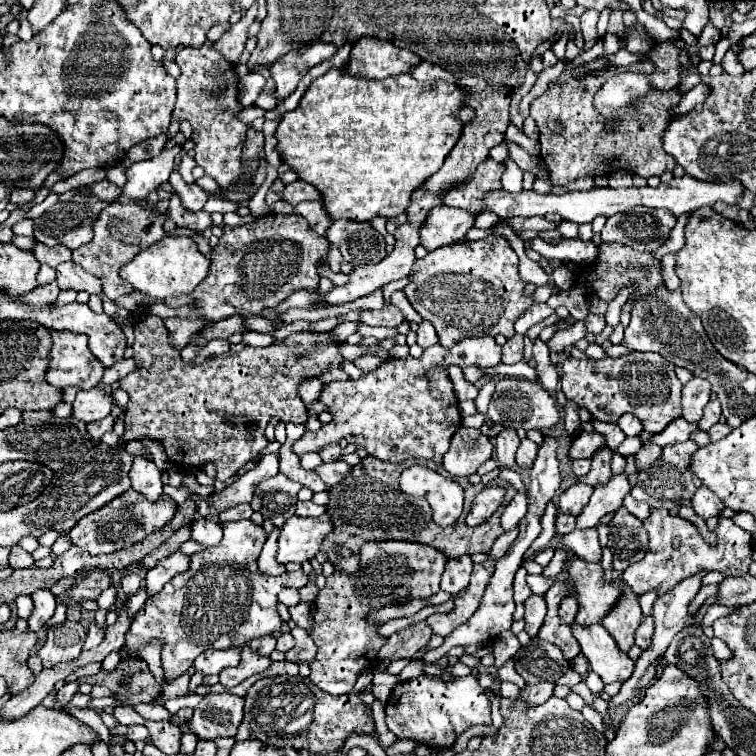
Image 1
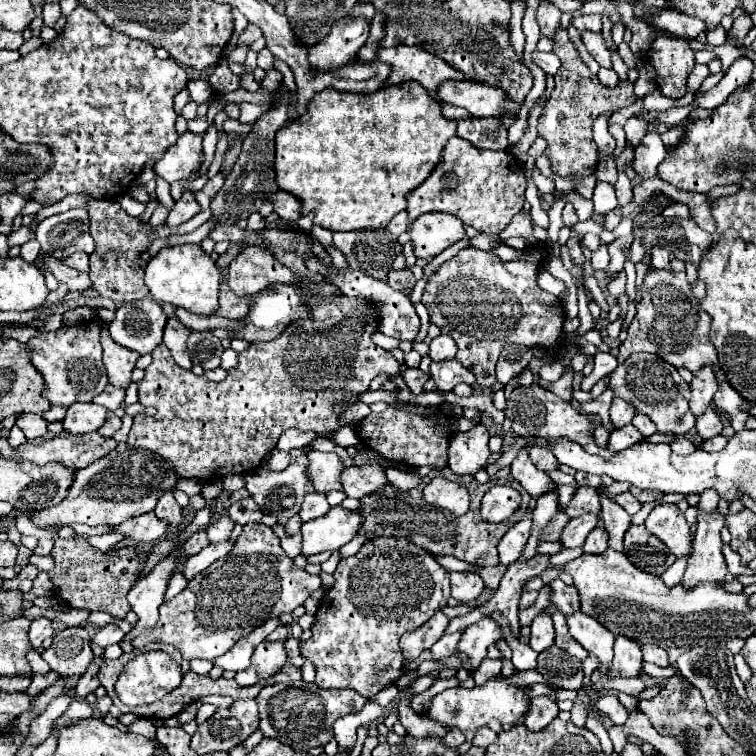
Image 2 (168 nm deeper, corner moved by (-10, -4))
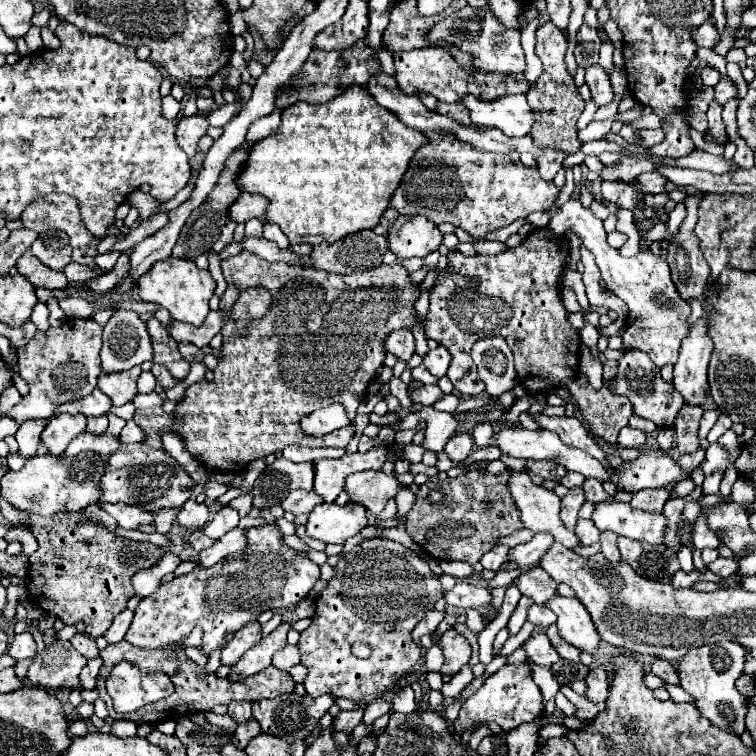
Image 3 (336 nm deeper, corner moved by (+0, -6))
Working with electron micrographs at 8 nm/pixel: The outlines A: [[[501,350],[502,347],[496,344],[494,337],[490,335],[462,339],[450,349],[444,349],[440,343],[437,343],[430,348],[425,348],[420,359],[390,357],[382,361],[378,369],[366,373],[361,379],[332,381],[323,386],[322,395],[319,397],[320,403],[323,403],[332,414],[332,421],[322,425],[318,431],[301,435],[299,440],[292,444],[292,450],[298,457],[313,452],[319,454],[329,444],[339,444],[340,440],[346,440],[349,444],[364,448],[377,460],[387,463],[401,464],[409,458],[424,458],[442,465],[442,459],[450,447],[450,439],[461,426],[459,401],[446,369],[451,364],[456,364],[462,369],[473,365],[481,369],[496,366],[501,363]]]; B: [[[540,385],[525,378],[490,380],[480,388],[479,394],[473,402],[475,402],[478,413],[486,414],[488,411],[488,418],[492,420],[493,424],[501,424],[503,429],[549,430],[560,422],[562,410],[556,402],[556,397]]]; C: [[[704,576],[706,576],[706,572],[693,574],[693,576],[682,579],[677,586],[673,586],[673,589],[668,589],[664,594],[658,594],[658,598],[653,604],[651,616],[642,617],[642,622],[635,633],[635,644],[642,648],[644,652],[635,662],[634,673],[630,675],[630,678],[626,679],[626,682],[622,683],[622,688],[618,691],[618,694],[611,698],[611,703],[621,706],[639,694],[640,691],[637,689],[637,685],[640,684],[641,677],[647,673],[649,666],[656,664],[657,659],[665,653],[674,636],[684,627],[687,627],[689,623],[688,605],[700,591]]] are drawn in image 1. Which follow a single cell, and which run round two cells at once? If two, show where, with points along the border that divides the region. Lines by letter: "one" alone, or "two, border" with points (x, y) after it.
A: one
B: two, border (496, 380), (491, 395), (487, 410)
C: two, border (651, 614), (654, 621), (654, 629), (650, 646), (644, 650)

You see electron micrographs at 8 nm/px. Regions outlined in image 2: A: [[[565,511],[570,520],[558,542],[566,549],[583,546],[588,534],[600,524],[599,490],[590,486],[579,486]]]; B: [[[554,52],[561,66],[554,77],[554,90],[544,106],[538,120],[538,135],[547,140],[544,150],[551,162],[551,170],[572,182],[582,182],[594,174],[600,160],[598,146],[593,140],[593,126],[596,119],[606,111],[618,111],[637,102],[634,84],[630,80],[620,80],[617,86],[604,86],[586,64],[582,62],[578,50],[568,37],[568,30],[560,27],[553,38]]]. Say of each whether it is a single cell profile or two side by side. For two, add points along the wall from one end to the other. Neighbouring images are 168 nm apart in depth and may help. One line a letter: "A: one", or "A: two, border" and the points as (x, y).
A: two, border (600, 513), (587, 512), (570, 519)
B: one

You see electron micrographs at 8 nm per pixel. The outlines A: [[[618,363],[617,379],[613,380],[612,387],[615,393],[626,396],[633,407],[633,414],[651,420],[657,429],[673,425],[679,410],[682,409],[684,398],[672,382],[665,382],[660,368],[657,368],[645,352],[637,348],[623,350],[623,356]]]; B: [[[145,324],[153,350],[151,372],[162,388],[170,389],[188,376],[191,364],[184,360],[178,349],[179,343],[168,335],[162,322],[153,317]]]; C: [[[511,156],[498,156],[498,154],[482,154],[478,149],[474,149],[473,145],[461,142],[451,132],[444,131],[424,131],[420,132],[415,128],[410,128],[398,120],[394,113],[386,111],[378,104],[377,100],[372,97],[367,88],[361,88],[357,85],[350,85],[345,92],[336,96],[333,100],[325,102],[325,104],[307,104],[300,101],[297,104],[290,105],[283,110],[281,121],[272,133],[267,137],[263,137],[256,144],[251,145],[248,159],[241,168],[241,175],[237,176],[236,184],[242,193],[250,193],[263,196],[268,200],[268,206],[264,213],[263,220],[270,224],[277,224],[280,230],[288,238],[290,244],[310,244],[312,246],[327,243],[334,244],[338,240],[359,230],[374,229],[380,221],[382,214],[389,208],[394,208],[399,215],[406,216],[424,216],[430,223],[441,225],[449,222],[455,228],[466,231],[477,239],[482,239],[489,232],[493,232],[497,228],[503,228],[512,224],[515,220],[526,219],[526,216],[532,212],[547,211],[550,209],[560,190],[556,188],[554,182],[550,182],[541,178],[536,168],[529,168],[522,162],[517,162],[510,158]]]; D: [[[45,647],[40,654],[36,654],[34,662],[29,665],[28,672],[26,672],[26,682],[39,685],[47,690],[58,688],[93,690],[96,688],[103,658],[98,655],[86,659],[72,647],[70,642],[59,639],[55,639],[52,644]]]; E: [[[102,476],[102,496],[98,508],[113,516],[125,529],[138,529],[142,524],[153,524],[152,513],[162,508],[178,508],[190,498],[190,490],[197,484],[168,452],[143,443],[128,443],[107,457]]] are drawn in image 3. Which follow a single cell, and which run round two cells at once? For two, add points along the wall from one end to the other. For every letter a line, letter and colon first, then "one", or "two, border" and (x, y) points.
A: one
B: two, border (154, 363), (162, 365), (174, 378), (179, 380)
C: two, border (423, 132), (426, 142), (410, 157), (399, 184), (390, 194), (389, 206)
D: two, border (87, 659), (80, 673), (81, 688)
E: two, border (100, 502), (123, 501), (138, 505), (151, 514)

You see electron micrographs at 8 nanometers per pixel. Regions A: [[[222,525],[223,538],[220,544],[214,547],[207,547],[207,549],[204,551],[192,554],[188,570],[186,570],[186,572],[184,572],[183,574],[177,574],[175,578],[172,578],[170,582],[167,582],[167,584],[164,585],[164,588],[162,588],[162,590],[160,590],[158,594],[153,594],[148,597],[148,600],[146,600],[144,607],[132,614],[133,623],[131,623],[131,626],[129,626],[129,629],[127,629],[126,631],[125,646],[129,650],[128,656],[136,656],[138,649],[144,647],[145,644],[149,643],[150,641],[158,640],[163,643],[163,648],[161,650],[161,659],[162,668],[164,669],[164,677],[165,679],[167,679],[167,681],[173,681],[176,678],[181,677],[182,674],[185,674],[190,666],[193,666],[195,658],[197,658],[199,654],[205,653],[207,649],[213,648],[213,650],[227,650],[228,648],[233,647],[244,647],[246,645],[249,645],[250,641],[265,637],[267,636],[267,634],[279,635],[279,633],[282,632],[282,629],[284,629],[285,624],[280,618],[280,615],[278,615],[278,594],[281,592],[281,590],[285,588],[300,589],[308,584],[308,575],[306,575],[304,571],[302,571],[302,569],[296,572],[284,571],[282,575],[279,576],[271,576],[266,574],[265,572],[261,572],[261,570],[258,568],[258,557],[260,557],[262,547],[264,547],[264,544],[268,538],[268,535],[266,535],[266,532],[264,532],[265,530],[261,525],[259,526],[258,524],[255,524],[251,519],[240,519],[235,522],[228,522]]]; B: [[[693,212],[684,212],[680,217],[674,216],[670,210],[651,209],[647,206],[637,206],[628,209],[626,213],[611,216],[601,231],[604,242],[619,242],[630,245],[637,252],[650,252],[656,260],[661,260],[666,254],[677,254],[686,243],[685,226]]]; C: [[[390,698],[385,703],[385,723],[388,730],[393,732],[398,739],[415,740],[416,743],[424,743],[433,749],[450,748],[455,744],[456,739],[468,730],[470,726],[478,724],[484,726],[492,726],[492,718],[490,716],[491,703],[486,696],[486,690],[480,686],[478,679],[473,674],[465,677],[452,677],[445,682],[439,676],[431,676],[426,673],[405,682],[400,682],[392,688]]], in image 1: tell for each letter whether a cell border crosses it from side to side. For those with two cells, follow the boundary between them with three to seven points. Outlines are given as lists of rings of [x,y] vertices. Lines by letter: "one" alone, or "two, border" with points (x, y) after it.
A: one
B: two, border (677, 217), (668, 237), (653, 253)
C: one

